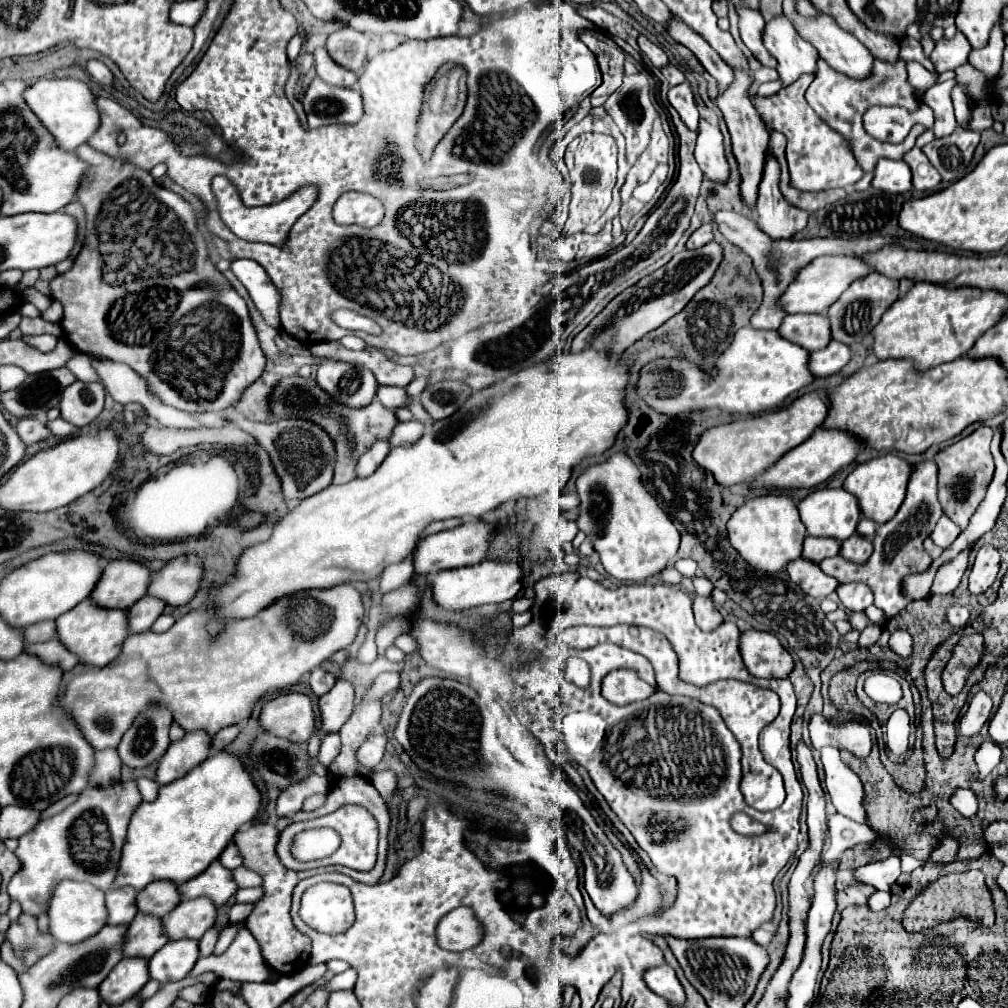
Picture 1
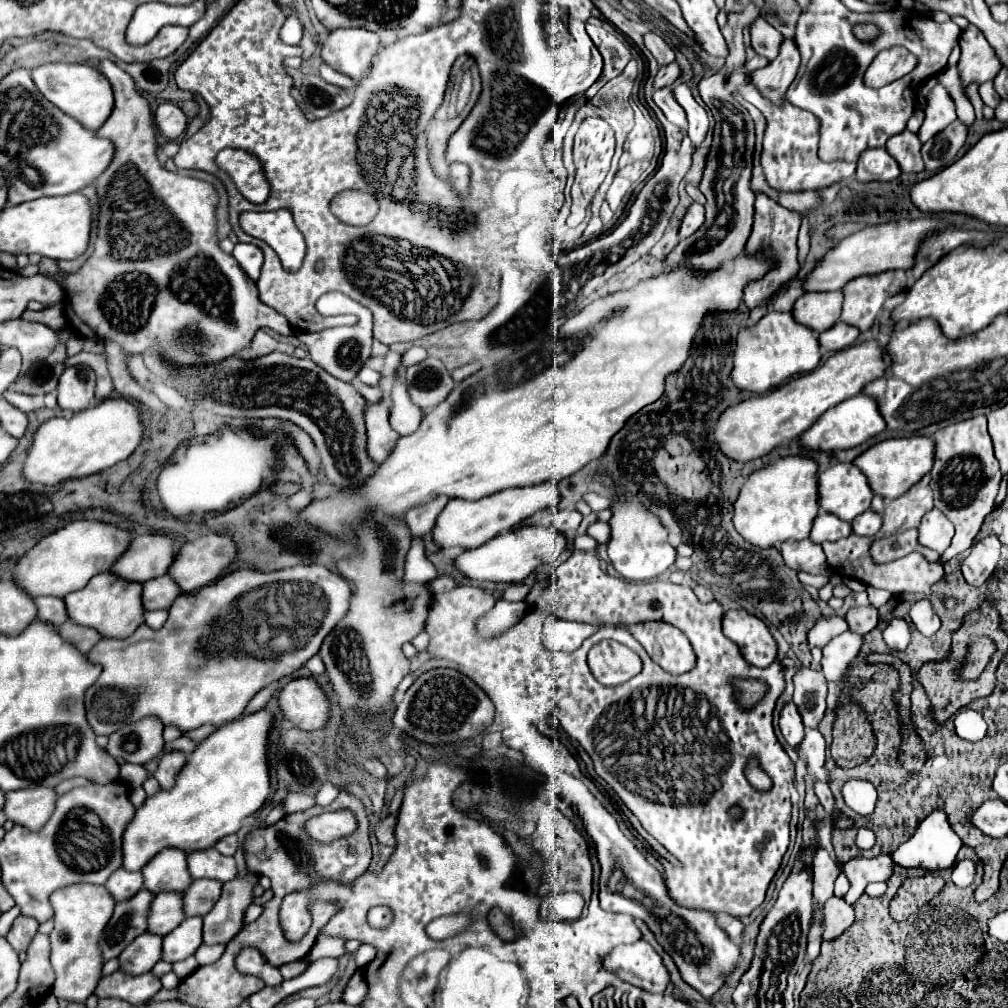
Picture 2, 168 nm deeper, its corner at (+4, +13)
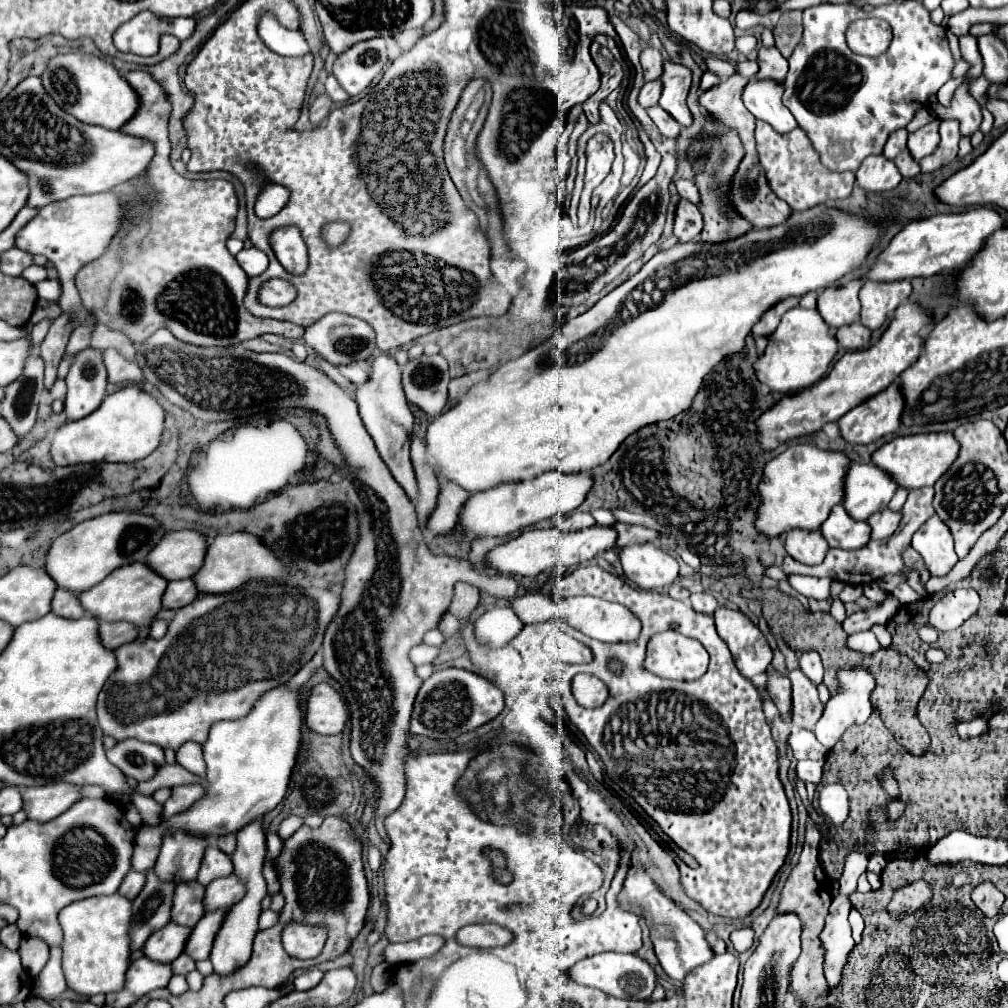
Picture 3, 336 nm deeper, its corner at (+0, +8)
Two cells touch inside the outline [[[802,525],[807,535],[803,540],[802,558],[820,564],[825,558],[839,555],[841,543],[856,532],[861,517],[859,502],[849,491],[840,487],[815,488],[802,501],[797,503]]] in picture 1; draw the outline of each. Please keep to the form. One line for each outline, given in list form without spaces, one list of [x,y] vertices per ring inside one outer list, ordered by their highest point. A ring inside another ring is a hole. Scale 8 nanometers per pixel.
[[[840,487],[815,488],[802,501],[797,503],[802,525],[809,536],[835,538],[837,542],[844,543],[856,532],[856,526],[861,517],[859,502],[849,491]]]
[[[806,535],[803,540],[802,558],[820,564],[825,558],[839,555],[841,545],[835,538]]]

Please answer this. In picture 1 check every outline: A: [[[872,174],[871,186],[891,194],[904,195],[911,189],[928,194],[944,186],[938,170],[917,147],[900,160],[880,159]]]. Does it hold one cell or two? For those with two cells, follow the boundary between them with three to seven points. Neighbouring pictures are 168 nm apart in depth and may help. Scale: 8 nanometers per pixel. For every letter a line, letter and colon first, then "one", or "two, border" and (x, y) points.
A: two, border (903, 159), (910, 171), (913, 188)

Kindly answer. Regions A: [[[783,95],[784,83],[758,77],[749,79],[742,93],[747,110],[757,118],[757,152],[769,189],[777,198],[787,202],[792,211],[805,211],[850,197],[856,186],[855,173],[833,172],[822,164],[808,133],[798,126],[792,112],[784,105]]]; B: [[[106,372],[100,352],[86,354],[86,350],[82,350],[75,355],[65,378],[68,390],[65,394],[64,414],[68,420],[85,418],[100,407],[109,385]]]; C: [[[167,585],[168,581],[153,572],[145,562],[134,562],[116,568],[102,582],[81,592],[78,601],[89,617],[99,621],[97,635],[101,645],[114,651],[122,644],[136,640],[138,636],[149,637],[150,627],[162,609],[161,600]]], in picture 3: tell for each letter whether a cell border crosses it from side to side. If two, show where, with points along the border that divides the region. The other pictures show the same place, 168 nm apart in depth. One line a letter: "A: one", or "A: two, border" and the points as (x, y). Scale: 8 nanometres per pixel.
A: two, border (757, 119), (766, 121), (778, 132), (782, 133), (797, 126)
B: one
C: two, border (99, 623), (102, 621), (110, 623), (113, 621), (125, 621), (135, 627), (138, 635)

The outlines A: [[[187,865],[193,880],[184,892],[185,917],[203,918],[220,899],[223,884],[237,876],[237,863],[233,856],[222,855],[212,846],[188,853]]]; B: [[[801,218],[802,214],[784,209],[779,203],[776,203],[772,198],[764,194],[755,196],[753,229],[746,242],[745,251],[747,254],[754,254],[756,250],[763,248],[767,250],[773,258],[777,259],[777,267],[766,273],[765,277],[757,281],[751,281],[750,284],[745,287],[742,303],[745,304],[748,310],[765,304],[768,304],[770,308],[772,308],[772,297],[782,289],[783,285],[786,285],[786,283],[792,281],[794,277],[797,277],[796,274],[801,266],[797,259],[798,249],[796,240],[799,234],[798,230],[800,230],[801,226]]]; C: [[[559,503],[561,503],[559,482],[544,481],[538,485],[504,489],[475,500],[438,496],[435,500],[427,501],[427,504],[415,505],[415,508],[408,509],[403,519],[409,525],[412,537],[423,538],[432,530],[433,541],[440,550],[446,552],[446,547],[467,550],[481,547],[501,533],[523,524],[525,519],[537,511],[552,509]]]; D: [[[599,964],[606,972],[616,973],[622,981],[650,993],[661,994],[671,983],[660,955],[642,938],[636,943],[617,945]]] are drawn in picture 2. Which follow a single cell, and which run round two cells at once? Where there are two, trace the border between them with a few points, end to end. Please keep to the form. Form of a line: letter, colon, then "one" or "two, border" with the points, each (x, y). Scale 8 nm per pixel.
A: two, border (193, 880), (202, 877), (212, 878), (222, 884)
B: one
C: two, border (449, 499), (436, 517), (432, 530)
D: one

